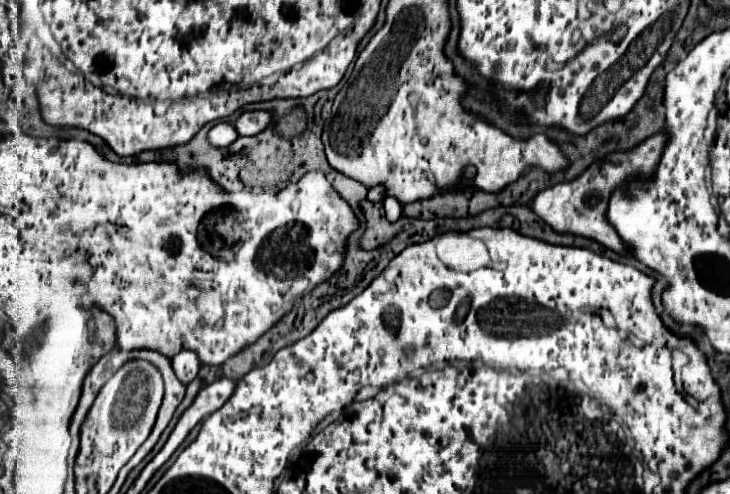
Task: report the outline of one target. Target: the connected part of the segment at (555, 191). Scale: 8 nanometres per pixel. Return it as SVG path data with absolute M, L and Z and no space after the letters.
M658 134L658 136L646 138L644 142L640 142L638 146L634 146L628 152L608 154L606 158L602 158L602 160L594 162L590 168L586 168L576 180L556 184L556 186L546 188L540 194L536 194L536 198L532 200L532 212L536 216L540 216L546 224L550 224L560 234L576 234L576 236L592 238L614 252L626 254L624 242L620 240L616 230L606 220L608 198L610 198L612 190L616 186L620 186L624 180L628 180L632 174L638 174L638 172L646 174L646 176L652 174L660 160L664 142L666 142L666 136Z

